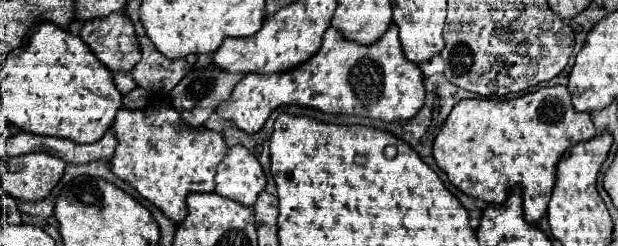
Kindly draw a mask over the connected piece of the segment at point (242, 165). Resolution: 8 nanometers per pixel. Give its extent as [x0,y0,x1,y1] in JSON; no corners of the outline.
[216,145,266,207]

